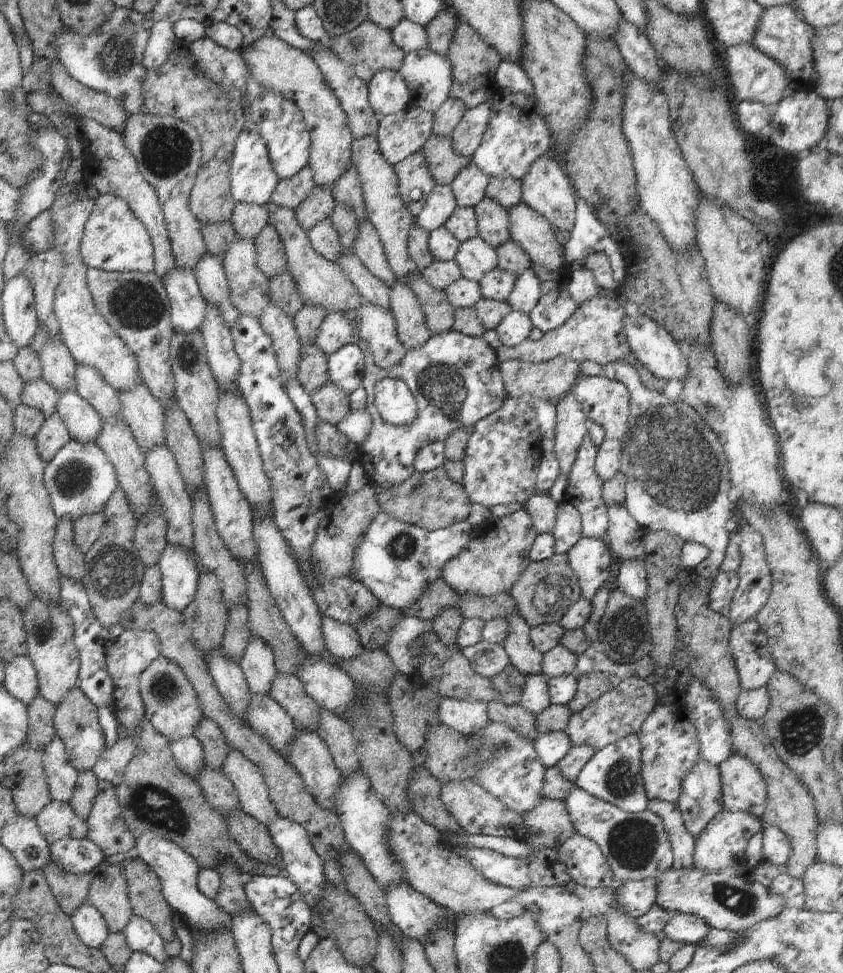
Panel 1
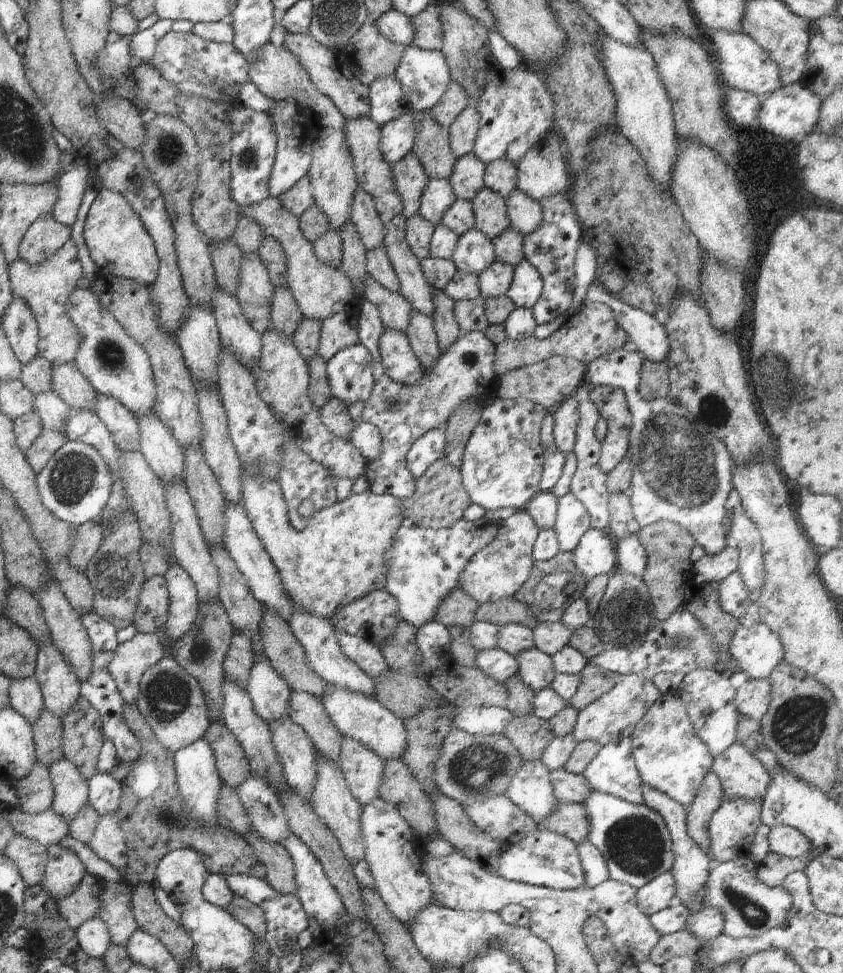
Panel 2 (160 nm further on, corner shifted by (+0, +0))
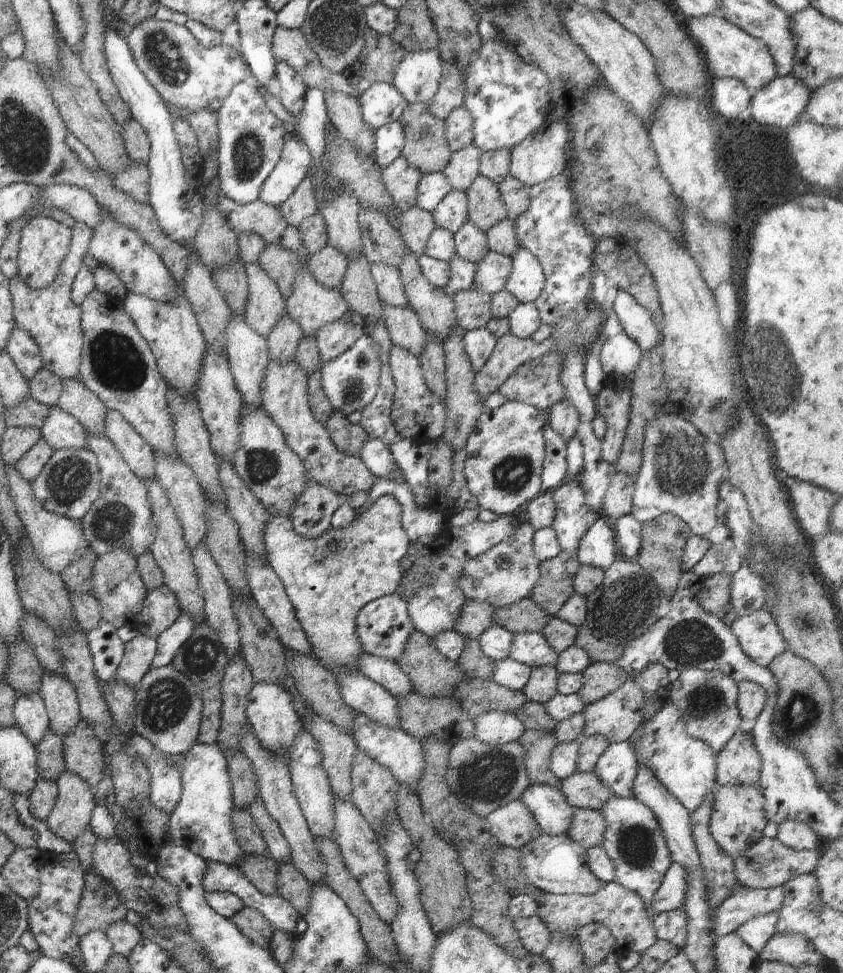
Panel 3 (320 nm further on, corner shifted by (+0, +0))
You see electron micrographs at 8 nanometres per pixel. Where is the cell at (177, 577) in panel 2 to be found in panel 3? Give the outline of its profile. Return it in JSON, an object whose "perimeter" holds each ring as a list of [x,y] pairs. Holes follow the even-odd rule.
{"perimeter":[[[180,612],[178,620],[156,639],[157,652],[152,662],[152,669],[171,665],[172,660],[176,657],[176,652],[186,645],[194,630],[192,616],[186,612]]]}

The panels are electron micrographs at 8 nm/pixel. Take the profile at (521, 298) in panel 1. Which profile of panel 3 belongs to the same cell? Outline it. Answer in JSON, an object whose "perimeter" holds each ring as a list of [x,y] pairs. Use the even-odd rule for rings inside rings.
{"perimeter":[[[523,247],[518,248],[511,260],[512,268],[505,290],[508,290],[519,304],[536,301],[546,282],[540,262]]]}

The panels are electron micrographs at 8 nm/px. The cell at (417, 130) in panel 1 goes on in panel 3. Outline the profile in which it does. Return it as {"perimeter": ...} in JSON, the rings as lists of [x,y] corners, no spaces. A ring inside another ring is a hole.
{"perimeter":[[[399,121],[378,128],[375,132],[374,154],[379,168],[389,166],[396,158],[402,157],[405,135]]]}

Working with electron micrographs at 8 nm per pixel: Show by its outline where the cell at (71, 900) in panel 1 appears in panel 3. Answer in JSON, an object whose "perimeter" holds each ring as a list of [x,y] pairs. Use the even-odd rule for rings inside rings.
{"perimeter":[[[95,872],[86,873],[84,891],[74,920],[75,935],[85,936],[92,930],[105,932],[114,922],[125,920],[127,909],[116,890]]]}

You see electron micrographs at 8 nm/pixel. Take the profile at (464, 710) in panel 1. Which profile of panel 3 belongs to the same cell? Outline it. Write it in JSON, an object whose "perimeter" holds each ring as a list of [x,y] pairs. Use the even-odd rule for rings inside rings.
{"perimeter":[[[484,712],[474,717],[472,722],[474,737],[479,742],[495,746],[517,742],[525,730],[522,722],[514,714],[508,712]]]}

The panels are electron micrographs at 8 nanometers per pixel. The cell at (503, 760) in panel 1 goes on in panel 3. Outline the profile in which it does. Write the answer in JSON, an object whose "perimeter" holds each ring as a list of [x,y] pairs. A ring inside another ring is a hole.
{"perimeter":[[[532,782],[522,792],[520,802],[528,808],[543,833],[566,834],[572,823],[572,807],[559,788]]]}

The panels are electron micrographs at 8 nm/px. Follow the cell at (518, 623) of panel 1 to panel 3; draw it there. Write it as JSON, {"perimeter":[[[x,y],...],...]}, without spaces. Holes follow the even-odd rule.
{"perimeter":[[[552,666],[532,668],[528,683],[521,692],[527,697],[527,700],[545,705],[552,696],[557,694],[558,676],[558,670]]]}

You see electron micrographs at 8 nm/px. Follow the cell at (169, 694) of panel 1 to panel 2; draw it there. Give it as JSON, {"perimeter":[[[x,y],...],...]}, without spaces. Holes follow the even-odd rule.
{"perimeter":[[[171,655],[164,656],[160,662],[144,672],[136,706],[156,734],[156,739],[172,753],[203,739],[211,724],[200,684]]]}

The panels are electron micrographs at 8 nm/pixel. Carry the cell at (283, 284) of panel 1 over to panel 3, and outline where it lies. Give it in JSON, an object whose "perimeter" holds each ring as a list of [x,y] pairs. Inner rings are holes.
{"perimeter":[[[286,312],[266,338],[270,354],[269,360],[284,362],[284,360],[295,359],[298,342],[303,336],[302,326],[296,324],[296,320],[292,320]]]}

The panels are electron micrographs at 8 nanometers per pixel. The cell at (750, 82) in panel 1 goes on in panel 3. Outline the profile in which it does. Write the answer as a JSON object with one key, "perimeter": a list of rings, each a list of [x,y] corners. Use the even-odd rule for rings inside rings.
{"perimeter":[[[677,9],[673,11],[676,20],[695,39],[702,56],[707,61],[707,71],[712,77],[738,80],[753,92],[758,88],[764,88],[764,84],[770,84],[776,78],[777,70],[774,60],[762,40],[743,32],[719,14],[694,18],[685,16]]]}

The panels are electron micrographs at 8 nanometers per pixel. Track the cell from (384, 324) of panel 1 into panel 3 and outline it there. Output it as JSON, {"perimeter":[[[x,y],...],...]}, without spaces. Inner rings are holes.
{"perimeter":[[[393,345],[390,348],[388,366],[395,385],[392,420],[398,437],[417,441],[434,441],[441,438],[444,434],[447,411],[444,401],[430,392],[426,386],[419,357],[402,346]]]}

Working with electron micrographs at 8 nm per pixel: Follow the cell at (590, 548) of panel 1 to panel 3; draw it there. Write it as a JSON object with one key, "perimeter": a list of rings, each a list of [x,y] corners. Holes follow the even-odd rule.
{"perimeter":[[[600,516],[599,520],[590,526],[590,529],[576,551],[578,562],[593,568],[606,571],[616,561],[615,532],[611,523]]]}

